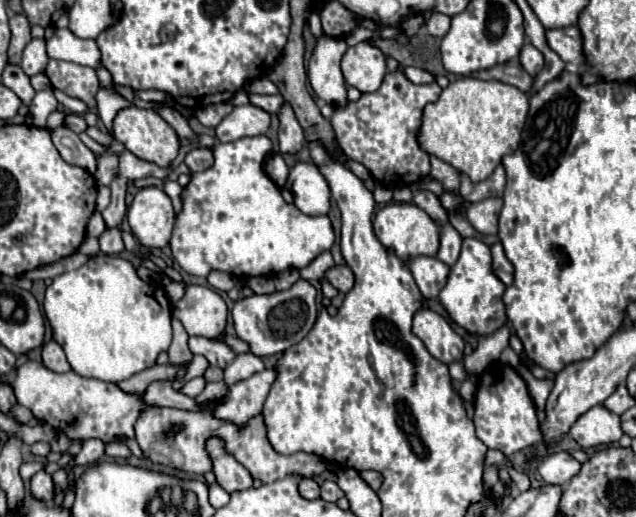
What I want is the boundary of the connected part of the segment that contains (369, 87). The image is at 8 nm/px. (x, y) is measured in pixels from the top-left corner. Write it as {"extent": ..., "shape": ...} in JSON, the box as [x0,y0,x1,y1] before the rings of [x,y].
{"extent":[342,43,386,93],"shape":[[[358,43],[344,53],[342,75],[360,93],[374,93],[386,75],[386,59],[378,47]]]}

